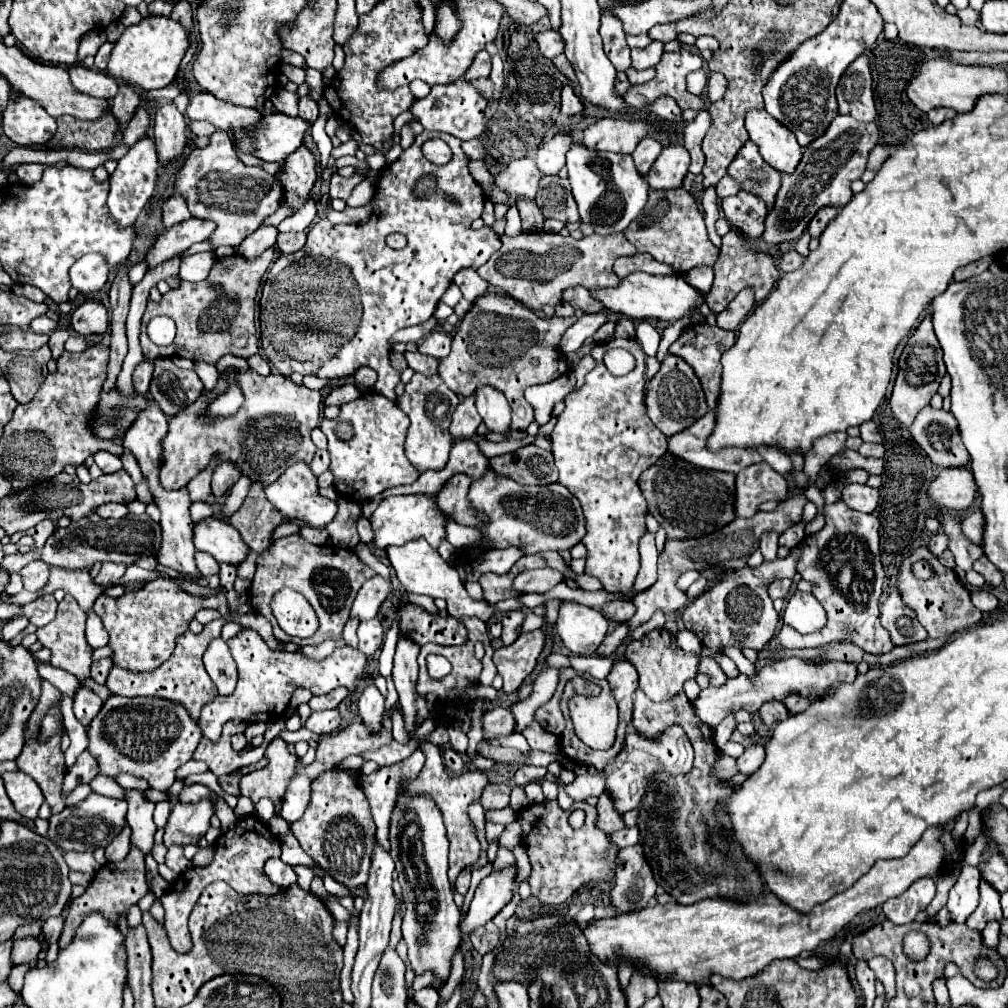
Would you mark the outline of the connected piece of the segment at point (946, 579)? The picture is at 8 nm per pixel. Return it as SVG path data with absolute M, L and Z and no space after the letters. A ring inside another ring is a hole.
M924 546L918 548L912 556L904 558L900 572L898 572L898 586L902 586L902 598L908 606L912 606L918 614L920 624L926 628L928 638L944 638L944 636L952 636L956 632L960 632L962 628L968 628L976 622L982 620L982 612L970 602L970 592L966 590L966 586L958 580L958 576L954 574L954 570L942 566L938 562L936 556L932 556ZM924 560L932 566L934 574L928 580L920 580L912 574L912 564Z

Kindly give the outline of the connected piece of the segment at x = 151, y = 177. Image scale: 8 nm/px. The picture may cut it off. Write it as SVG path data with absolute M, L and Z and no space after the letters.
M144 136L126 152L126 156L118 162L116 172L110 176L108 208L110 208L110 214L114 216L114 220L118 222L118 226L124 228L124 226L130 226L136 222L140 210L154 194L156 178L158 178L158 162L156 162L156 154L154 154L154 142L148 136Z

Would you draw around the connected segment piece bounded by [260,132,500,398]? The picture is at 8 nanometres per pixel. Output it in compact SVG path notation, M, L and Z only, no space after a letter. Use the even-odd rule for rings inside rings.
M418 134L416 142L404 150L396 162L380 170L376 196L372 198L372 214L364 224L334 225L322 218L308 230L308 240L302 250L290 256L282 254L272 264L260 296L260 340L266 358L280 374L290 376L292 372L300 372L302 376L310 374L318 378L342 378L350 376L362 366L370 366L378 372L374 390L386 398L396 398L394 386L400 382L400 372L394 370L388 360L390 336L396 330L428 320L458 270L480 268L496 250L500 250L500 236L494 234L491 227L470 228L472 220L480 218L482 214L484 194L468 172L468 158L460 144L462 142L450 134ZM430 138L442 138L450 146L452 160L448 164L436 166L424 158L422 144ZM424 176L436 178L436 190L416 196L414 188ZM448 196L458 198L458 204L446 200ZM392 232L402 232L408 238L406 248L388 248L386 236Z

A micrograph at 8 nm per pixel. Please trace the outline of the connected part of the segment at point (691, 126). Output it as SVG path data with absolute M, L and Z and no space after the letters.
M698 112L698 116L686 124L684 128L684 146L692 156L692 164L690 164L690 172L702 172L702 162L704 162L704 154L702 154L702 140L706 130L710 128L710 114L706 112Z

